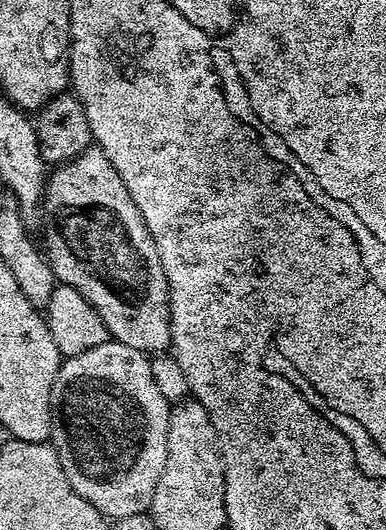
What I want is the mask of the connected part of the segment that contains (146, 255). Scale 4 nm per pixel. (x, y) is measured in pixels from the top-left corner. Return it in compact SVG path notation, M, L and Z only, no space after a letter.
M90 146L68 163L51 168L44 185L42 211L48 214L44 219L42 250L57 280L63 286L77 287L86 301L98 309L98 317L102 317L115 342L145 353L167 352L172 346L172 314L166 273L142 212L134 205L126 181L118 177L118 169L110 165L110 157L102 148Z

